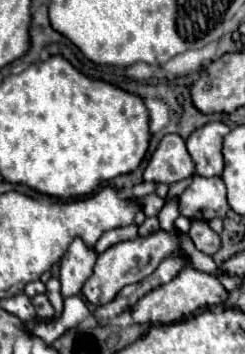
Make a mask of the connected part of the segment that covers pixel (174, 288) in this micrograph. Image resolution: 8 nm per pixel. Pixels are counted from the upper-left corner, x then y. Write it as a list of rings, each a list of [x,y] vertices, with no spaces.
[[[185,268],[169,284],[163,284],[151,290],[149,294],[145,294],[143,298],[139,298],[137,304],[131,308],[131,314],[133,314],[133,320],[139,324],[147,324],[147,322],[149,324],[171,324],[189,314],[195,314],[201,308],[225,304],[227,298],[229,298],[229,292],[223,288],[223,284],[215,276],[195,270],[195,268]]]

